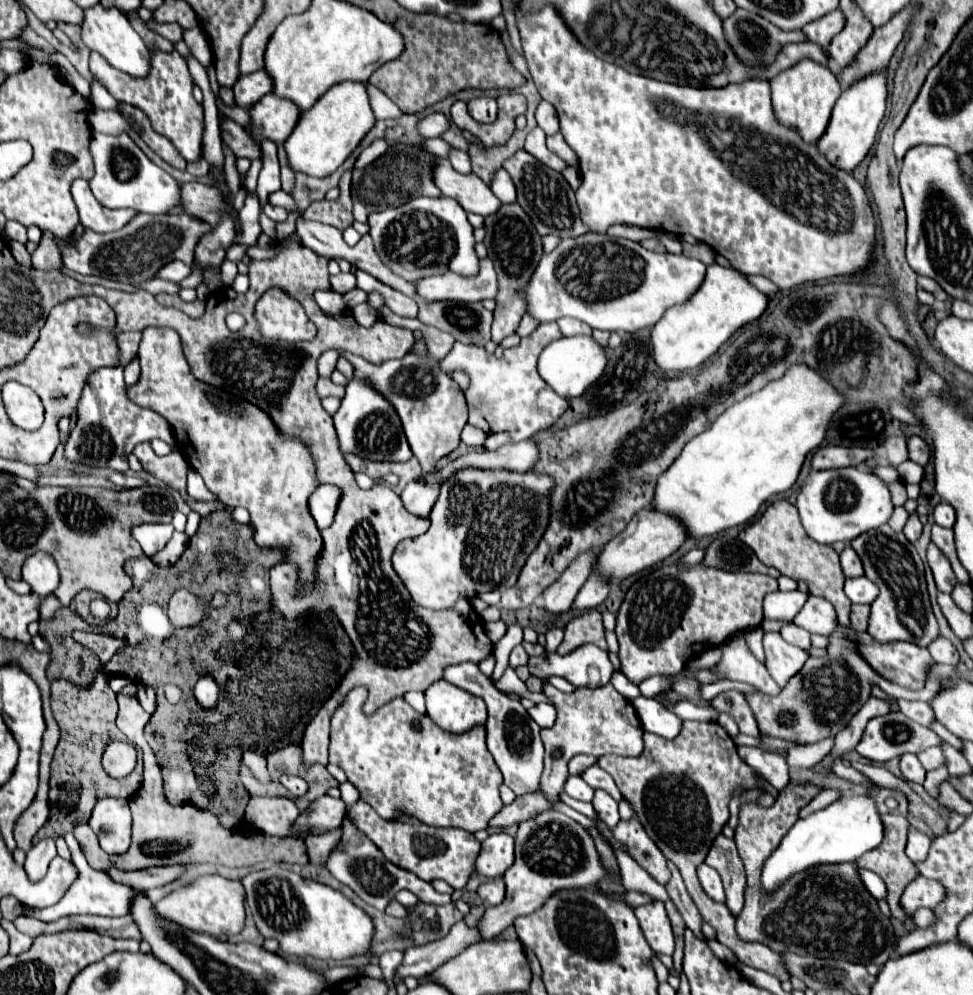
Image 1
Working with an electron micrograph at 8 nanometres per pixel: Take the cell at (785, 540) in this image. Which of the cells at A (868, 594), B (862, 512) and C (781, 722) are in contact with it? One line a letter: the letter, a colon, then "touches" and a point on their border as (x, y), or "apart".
A: touches (845, 593)
B: touches (805, 531)
C: touches (848, 618)

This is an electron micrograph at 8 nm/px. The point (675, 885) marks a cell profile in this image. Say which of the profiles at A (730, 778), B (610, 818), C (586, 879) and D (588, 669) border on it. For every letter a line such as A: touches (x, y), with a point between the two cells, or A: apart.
A: touches (686, 888)
B: apart
C: apart
D: apart

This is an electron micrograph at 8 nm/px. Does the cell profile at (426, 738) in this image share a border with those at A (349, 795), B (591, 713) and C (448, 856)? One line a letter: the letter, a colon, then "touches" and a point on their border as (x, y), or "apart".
A: touches (354, 787)
B: touches (494, 815)
C: touches (413, 817)

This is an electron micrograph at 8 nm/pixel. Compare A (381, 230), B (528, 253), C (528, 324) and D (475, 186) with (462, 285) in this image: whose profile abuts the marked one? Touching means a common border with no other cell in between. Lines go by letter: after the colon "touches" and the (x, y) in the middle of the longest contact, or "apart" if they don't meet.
A: touches (453, 272)
B: touches (496, 275)
C: apart
D: apart

